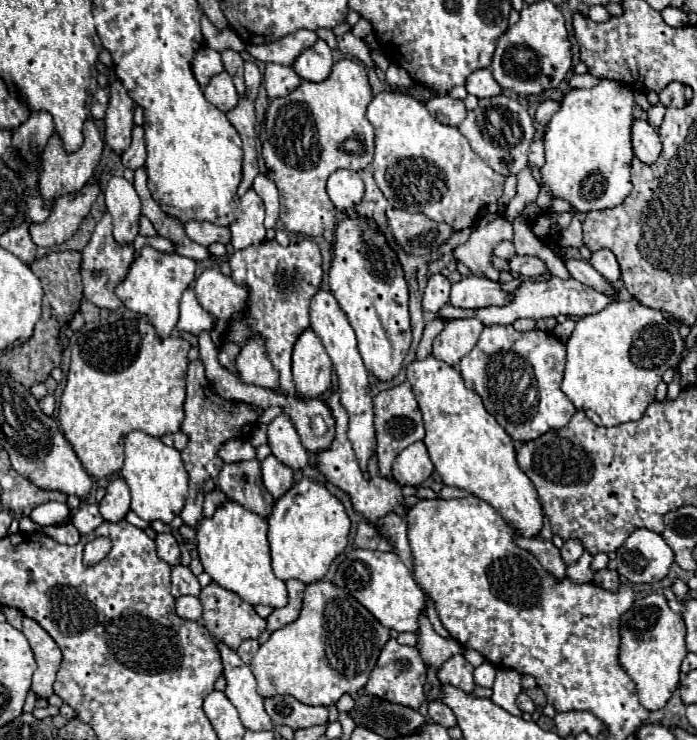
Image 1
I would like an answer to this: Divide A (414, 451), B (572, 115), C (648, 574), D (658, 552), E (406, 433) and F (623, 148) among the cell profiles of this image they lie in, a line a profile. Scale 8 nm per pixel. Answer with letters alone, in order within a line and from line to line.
A
B F
C D
E

